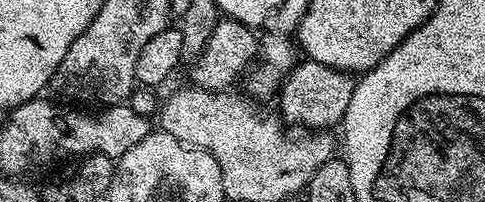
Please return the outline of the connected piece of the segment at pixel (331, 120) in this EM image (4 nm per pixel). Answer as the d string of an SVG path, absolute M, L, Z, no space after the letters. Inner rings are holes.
M298 60L289 72L284 74L279 85L280 116L294 126L310 131L332 130L340 126L341 120L347 115L347 107L351 103L351 95L355 95L356 86L354 74L343 69L327 67L327 63L318 61Z

